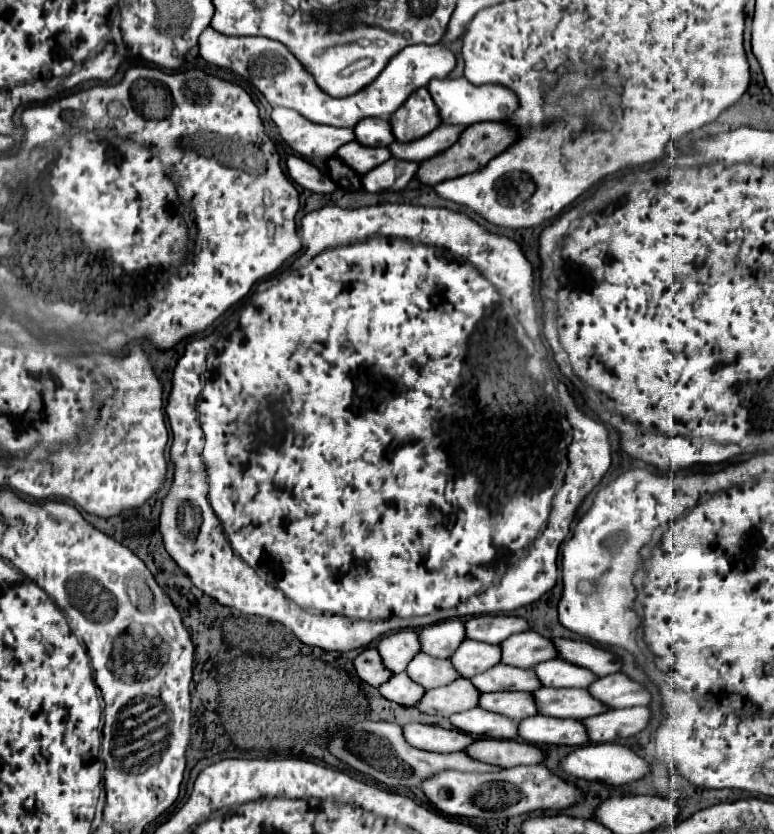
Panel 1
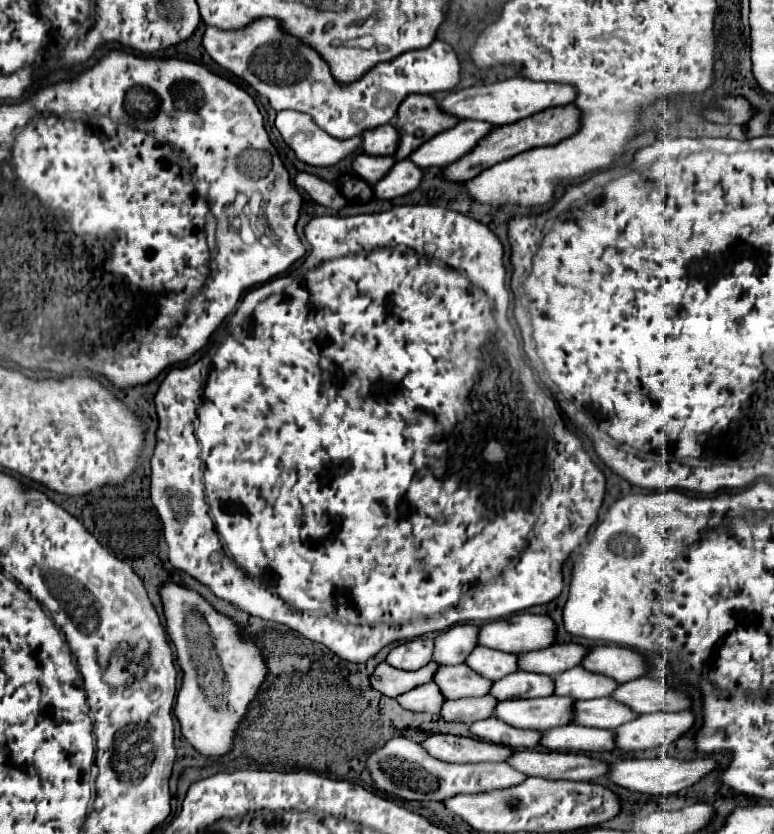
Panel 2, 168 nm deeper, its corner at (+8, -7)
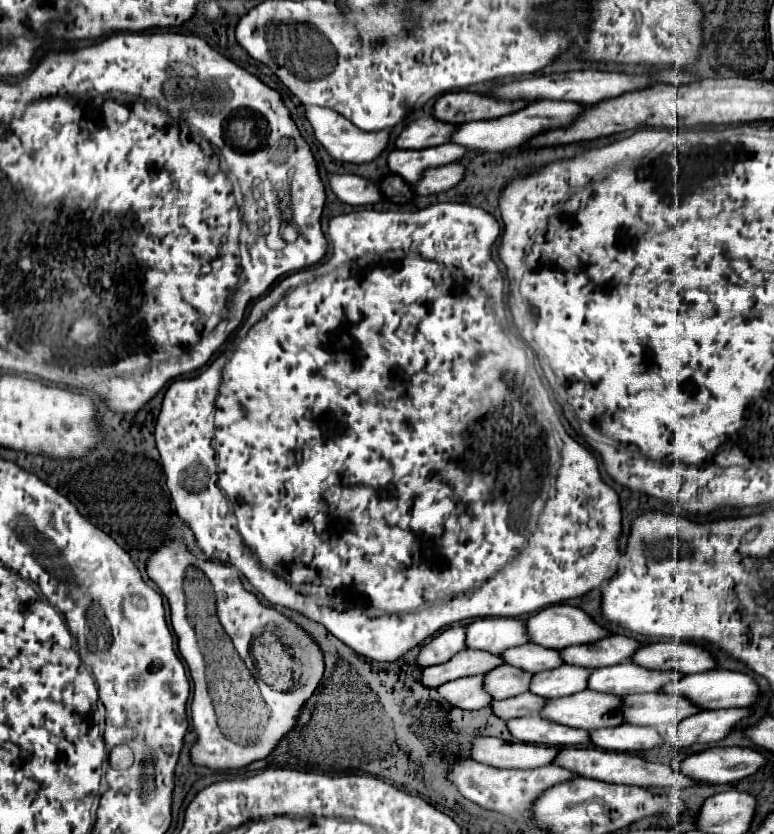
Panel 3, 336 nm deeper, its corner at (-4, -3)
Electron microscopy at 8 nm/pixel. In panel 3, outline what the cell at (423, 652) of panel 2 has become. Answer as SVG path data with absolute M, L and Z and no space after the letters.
M448 627L426 645L422 645L416 661L420 667L430 667L448 661L454 653L464 649L464 627Z

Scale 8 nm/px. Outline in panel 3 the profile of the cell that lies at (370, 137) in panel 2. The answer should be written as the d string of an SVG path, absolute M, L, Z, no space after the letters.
M416 119L410 125L402 129L398 139L394 141L396 149L426 149L436 147L450 141L450 133L454 131L454 125L442 125L440 121L428 119Z

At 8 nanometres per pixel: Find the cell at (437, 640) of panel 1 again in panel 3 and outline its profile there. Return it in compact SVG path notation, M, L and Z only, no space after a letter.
M476 619L466 625L466 647L488 651L492 655L502 653L514 645L526 643L526 629L522 629L522 619Z

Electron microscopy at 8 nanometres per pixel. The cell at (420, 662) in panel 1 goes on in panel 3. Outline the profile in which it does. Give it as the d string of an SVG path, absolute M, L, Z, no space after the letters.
M498 665L488 673L484 673L482 677L484 677L484 689L488 695L492 695L492 699L506 699L528 691L526 685L532 673L514 669L510 665Z

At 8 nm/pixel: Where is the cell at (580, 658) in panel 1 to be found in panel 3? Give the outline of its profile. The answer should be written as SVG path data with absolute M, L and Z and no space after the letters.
M678 641L644 645L630 657L630 661L650 671L680 671L686 675L714 669L714 659L708 651Z

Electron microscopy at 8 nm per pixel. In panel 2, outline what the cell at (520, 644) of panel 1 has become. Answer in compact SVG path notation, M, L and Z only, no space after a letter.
M568 643L568 645L552 645L540 651L530 651L518 655L520 669L524 671L534 671L534 673L544 673L544 675L558 675L564 673L566 669L572 669L582 663L582 657L590 649L578 643Z

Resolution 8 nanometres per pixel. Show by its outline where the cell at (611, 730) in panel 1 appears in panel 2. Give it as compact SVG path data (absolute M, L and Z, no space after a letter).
M692 711L680 713L648 713L626 725L616 733L616 745L624 751L642 751L660 745L670 745L690 731L694 725Z

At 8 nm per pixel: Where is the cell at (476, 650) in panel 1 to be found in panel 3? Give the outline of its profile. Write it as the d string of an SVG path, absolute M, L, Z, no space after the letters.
M530 643L506 649L500 653L500 657L506 665L518 667L530 673L538 673L538 671L546 671L562 665L562 659L558 657L556 649L542 649L540 645L530 645Z

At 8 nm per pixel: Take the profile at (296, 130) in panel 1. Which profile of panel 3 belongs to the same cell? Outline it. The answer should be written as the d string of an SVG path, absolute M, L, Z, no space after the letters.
M306 107L304 111L308 123L312 125L314 129L314 137L316 141L328 151L328 155L332 159L338 159L338 161L348 161L348 163L368 163L372 161L374 157L378 157L386 145L388 145L388 131L376 131L376 133L366 133L358 127L354 127L350 121L346 121L342 115L334 113L332 109L326 109L326 107Z

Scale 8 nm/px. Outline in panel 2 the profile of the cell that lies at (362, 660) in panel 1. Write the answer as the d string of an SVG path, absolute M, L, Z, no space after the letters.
M430 661L426 667L422 667L418 671L402 671L402 669L394 669L388 663L380 663L376 667L370 683L380 693L386 693L388 697L398 697L418 685L430 683L434 679L434 673L438 671L438 665L440 663Z

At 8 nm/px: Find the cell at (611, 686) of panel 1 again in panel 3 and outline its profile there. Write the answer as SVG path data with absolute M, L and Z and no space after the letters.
M702 671L702 673L694 673L694 675L682 675L680 679L666 683L660 689L660 693L680 693L696 707L720 709L720 707L748 707L748 705L752 705L758 695L758 687L746 673Z

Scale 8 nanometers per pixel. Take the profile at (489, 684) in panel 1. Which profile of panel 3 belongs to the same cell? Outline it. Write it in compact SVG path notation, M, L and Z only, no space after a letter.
M560 665L556 669L534 673L530 679L530 693L540 697L566 697L586 689L586 677L590 669Z

